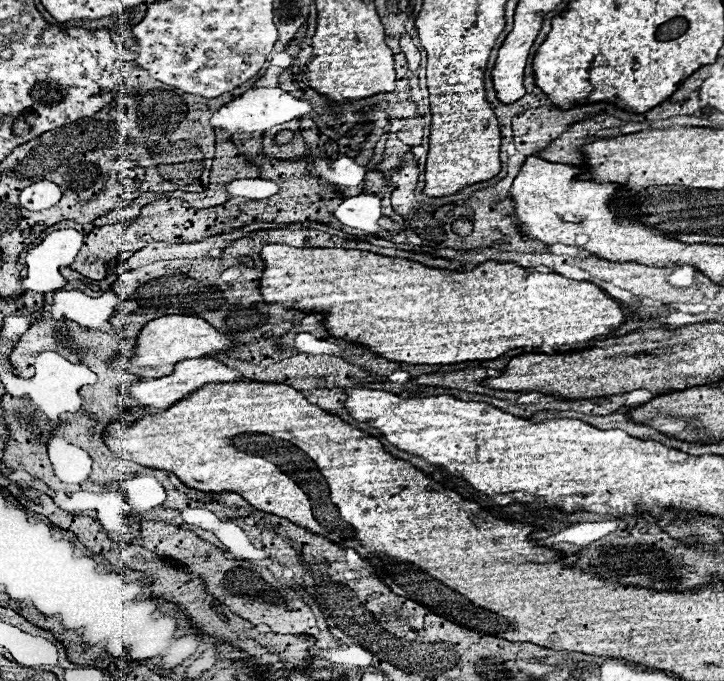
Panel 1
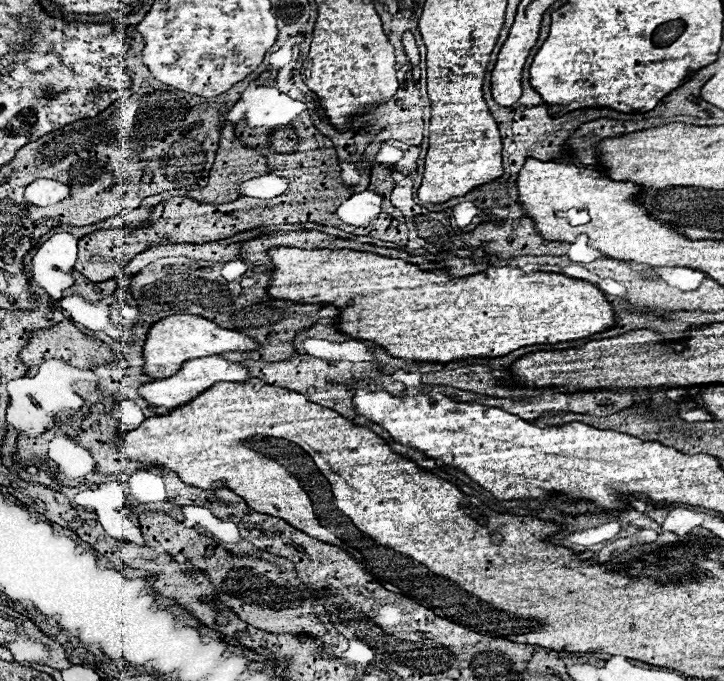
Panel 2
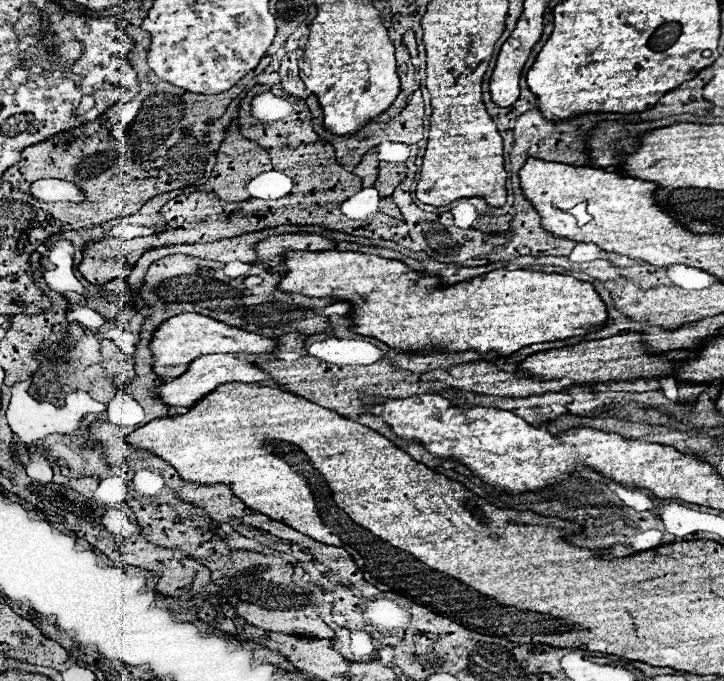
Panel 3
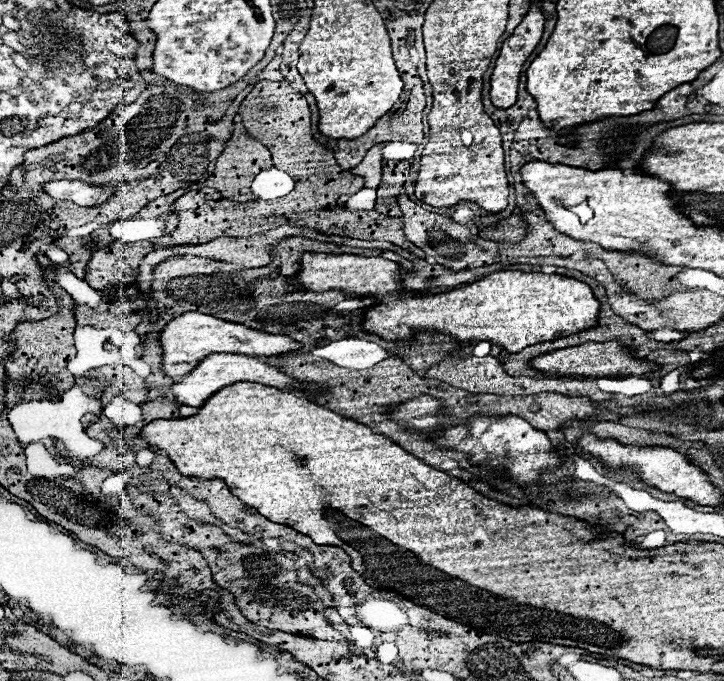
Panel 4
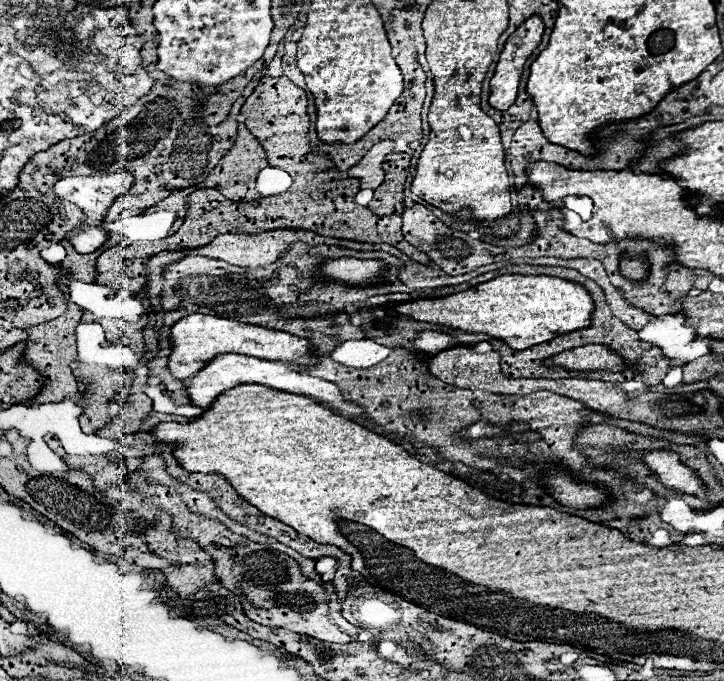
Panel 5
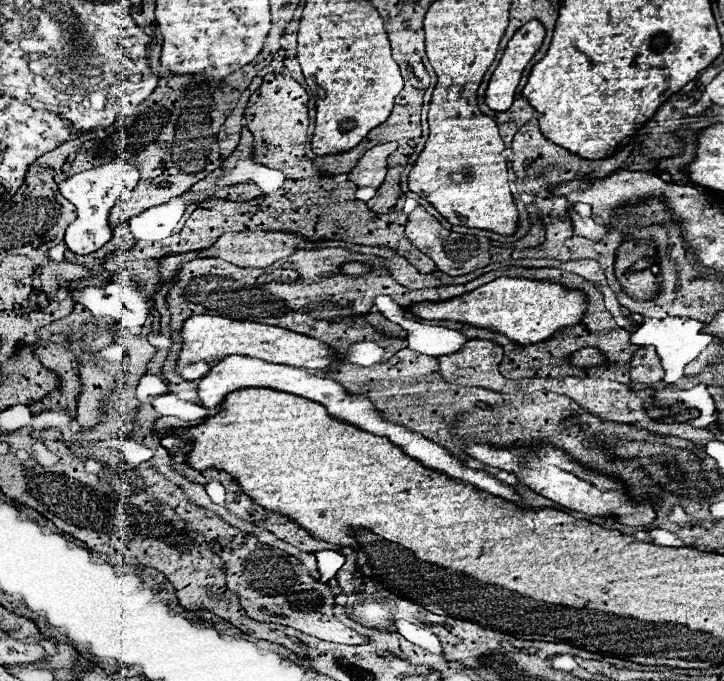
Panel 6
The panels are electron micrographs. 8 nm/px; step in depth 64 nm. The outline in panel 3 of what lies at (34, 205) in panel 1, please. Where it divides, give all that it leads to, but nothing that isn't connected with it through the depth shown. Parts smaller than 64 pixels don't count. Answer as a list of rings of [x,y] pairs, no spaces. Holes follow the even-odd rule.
[[[58,178],[38,180],[38,182],[32,184],[30,192],[34,194],[34,198],[46,200],[46,202],[60,202],[60,200],[84,202],[86,200],[86,194],[80,190],[78,184],[66,182],[66,180],[58,180]]]

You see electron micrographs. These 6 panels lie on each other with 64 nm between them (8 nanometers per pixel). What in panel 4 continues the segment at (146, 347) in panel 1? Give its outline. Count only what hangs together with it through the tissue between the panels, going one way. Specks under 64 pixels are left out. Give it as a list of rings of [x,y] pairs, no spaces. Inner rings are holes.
[[[186,312],[174,318],[170,324],[166,324],[164,332],[160,334],[160,344],[164,348],[162,370],[174,380],[190,374],[190,370],[194,370],[194,366],[198,366],[202,358],[206,358],[208,354],[216,354],[218,350],[234,350],[234,354],[254,354],[254,356],[282,356],[288,352],[298,352],[302,348],[302,344],[292,340],[290,336],[260,332],[200,312]]]

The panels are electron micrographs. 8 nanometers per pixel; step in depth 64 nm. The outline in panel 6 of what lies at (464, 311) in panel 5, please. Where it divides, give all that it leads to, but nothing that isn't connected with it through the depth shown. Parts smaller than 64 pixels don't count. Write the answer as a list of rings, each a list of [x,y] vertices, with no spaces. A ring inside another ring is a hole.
[[[496,278],[470,294],[446,302],[426,302],[426,306],[412,306],[410,310],[426,320],[456,320],[478,328],[490,328],[508,336],[520,346],[530,346],[534,342],[546,340],[556,330],[576,326],[586,310],[586,298],[582,298],[582,294],[576,290],[566,290],[564,286],[552,282]]]

